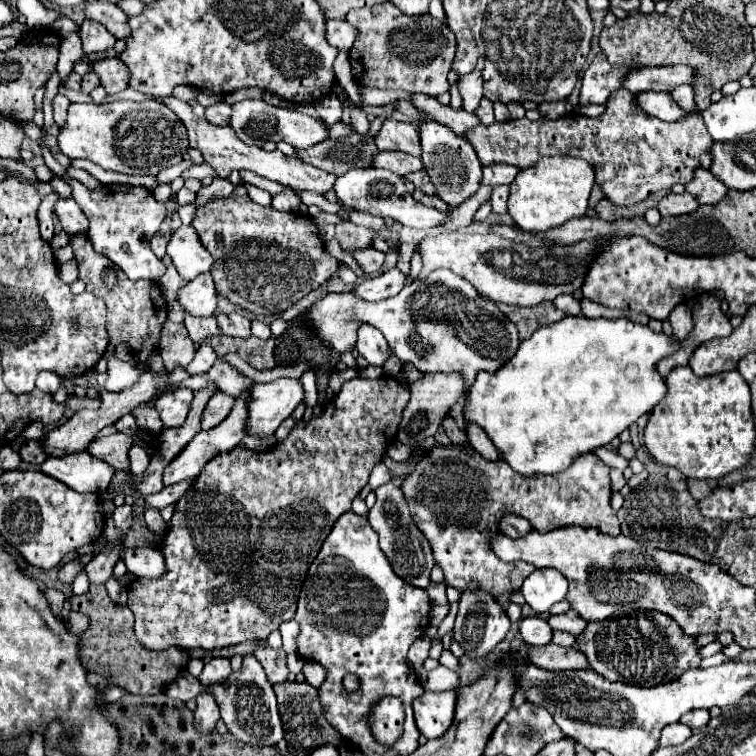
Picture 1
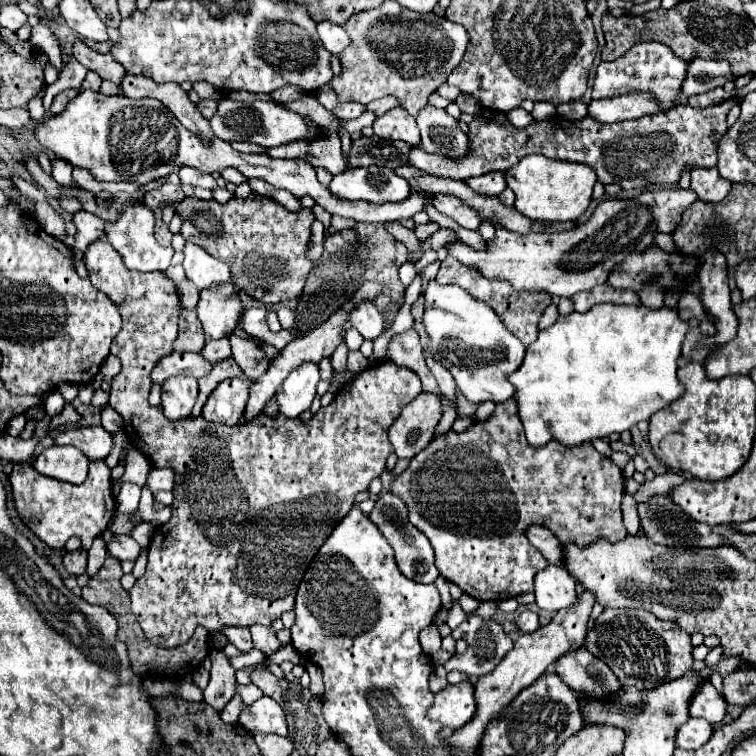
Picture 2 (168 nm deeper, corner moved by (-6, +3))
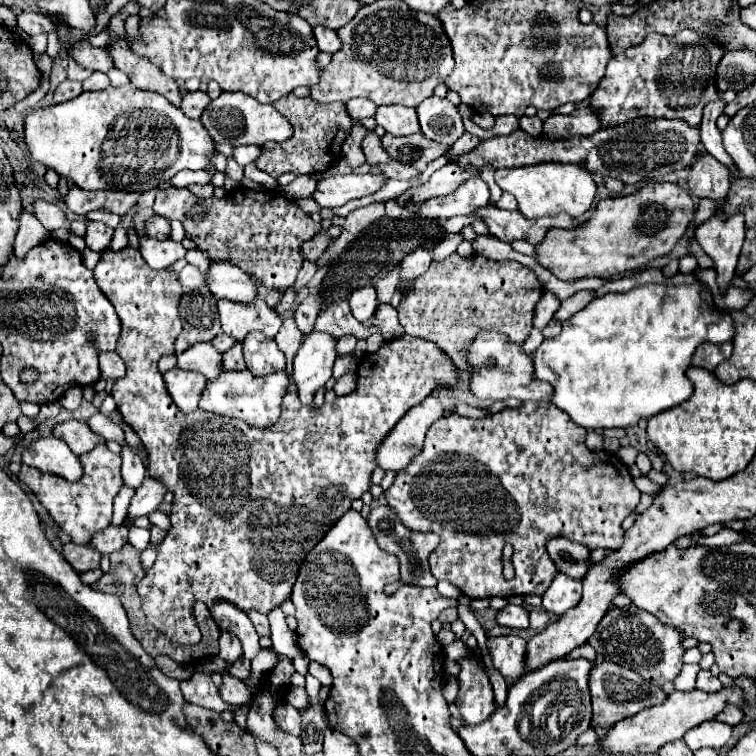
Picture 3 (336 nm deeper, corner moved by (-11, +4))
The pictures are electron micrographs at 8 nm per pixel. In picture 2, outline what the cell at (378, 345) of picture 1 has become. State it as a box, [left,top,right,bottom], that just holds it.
[351,302,383,340]

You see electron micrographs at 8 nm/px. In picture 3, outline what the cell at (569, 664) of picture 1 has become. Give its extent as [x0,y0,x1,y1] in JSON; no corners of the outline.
[590,663,666,737]

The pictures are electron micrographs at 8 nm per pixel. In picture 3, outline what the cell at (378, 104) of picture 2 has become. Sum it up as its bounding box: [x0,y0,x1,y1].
[348,99,376,119]

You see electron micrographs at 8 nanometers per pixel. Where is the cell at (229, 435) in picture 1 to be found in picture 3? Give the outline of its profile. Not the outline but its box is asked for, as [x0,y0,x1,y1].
[128,477,166,523]

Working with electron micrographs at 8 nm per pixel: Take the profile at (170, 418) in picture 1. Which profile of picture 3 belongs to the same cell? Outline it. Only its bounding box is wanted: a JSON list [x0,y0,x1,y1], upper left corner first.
[164,367,206,413]

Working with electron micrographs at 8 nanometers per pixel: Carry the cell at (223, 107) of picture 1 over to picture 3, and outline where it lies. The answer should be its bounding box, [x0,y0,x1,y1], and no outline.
[180,91,210,119]

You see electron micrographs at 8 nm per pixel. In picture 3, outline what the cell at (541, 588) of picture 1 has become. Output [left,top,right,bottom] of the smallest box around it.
[542,573,582,615]

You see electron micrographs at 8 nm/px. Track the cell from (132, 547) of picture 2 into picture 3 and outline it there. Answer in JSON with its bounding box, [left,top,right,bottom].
[90,525,128,555]

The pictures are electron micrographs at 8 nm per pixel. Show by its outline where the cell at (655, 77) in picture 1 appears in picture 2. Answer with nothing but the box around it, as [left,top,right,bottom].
[681,58,733,96]

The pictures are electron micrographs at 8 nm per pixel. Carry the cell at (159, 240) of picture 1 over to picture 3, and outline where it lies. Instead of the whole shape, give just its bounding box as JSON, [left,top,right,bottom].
[144,215,170,239]

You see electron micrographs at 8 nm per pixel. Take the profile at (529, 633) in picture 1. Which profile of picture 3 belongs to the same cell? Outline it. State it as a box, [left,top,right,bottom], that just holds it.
[496,603,528,629]

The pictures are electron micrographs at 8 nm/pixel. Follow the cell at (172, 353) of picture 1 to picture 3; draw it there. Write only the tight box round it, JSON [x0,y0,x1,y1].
[176,285,220,353]

